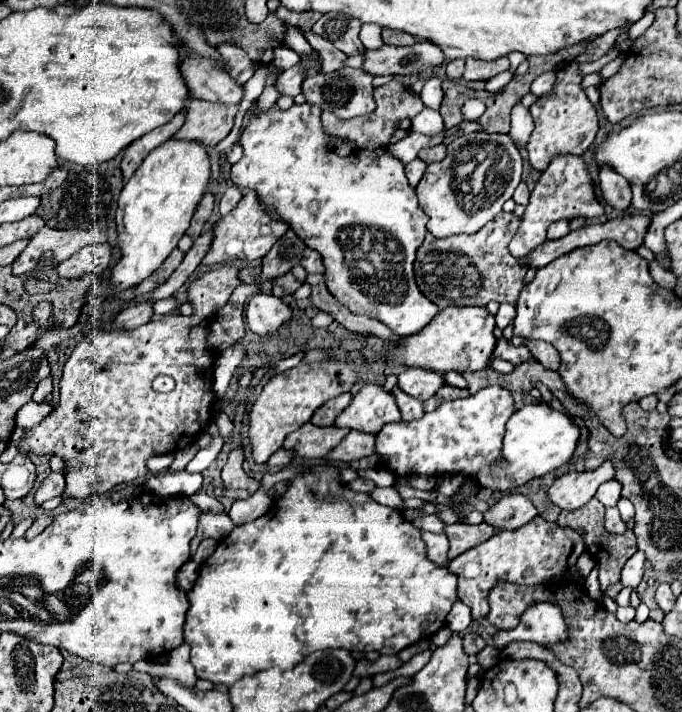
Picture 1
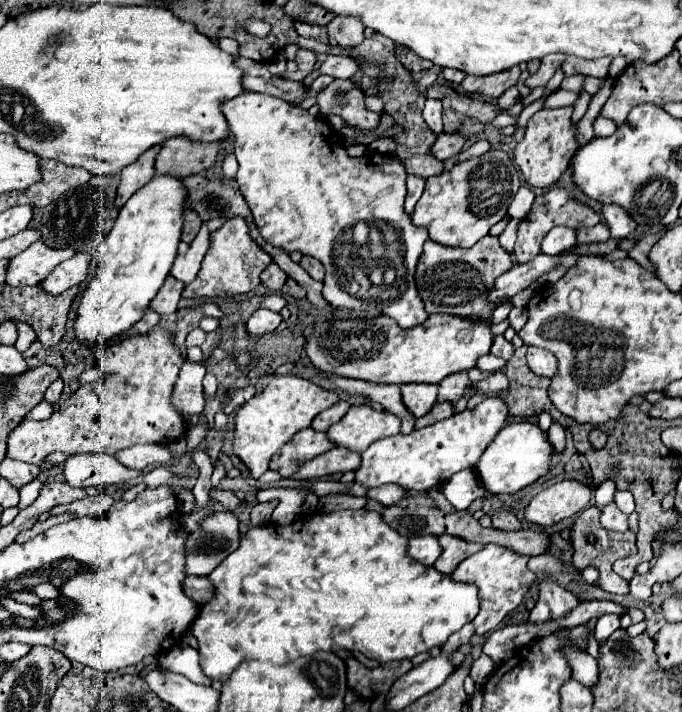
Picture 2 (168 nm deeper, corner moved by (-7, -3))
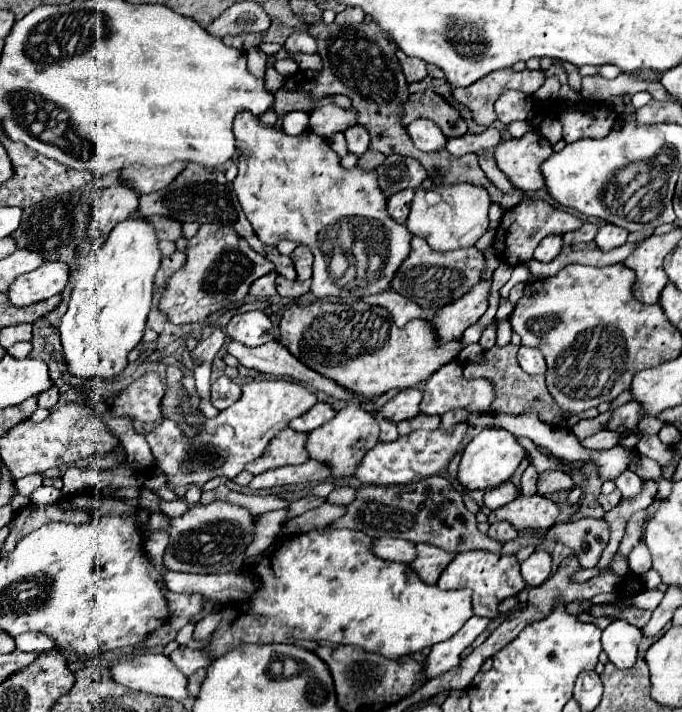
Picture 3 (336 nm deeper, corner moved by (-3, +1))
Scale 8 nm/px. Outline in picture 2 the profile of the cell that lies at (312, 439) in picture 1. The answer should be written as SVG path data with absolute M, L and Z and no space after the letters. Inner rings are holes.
M311 428L299 430L273 458L269 464L269 470L279 472L283 478L289 478L291 474L295 474L299 470L301 464L305 464L307 460L327 452L331 446L335 446L333 442L329 442L329 438L325 436L325 432L315 432Z

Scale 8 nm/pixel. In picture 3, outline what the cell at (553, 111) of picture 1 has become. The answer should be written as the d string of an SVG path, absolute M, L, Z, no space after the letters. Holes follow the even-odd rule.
M537 130L525 132L521 138L509 138L495 148L497 166L509 176L519 190L545 188L541 164L553 154L553 146Z

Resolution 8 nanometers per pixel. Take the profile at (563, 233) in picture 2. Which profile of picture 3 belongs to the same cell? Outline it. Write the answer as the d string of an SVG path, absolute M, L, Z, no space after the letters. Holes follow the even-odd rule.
M551 234L541 240L541 244L535 248L533 258L539 262L551 262L563 248L563 236L561 234Z

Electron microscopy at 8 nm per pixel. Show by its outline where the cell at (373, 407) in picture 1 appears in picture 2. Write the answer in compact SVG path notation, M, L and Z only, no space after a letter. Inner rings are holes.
M367 404L351 406L349 412L327 430L327 438L341 448L353 452L365 452L375 440L397 434L401 422L397 416L381 410L373 410Z

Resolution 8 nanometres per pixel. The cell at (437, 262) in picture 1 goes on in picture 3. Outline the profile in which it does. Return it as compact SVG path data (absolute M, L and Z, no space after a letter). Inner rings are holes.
M415 236L411 240L411 254L401 264L399 274L395 276L393 290L401 296L417 302L421 308L443 308L455 300L459 300L463 294L467 294L477 282L481 282L485 270L485 254L483 250L477 250L475 246L455 252L437 252L433 250L427 240Z

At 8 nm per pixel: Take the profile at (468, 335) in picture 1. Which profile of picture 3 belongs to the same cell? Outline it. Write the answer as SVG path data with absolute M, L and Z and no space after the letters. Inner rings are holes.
M317 300L307 306L289 306L281 316L279 328L279 340L295 358L367 400L389 390L427 382L443 364L455 360L463 348L459 338L441 344L433 324L423 318L409 320L399 328L385 308L365 302L331 304Z

